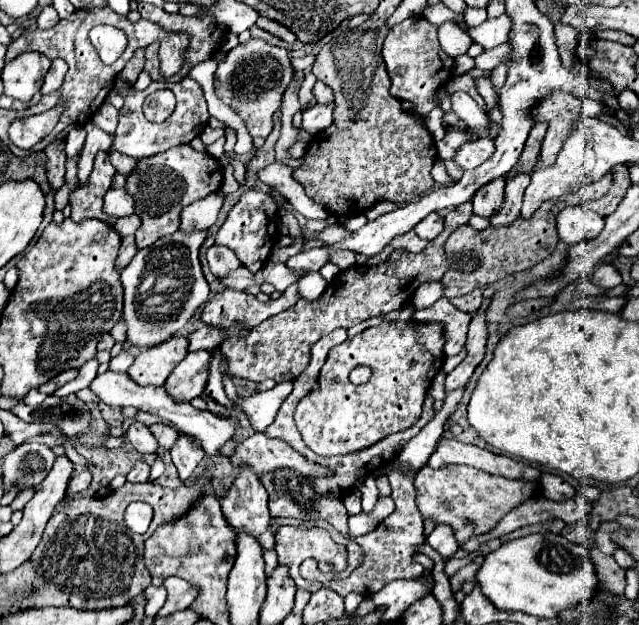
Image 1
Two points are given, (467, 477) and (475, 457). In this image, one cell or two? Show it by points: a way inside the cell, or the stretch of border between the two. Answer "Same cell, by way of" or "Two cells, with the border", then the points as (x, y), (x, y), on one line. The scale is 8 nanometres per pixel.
Two cells, with the border (427, 465), (434, 469), (466, 466), (474, 468), (476, 471), (487, 472), (488, 475), (539, 483)

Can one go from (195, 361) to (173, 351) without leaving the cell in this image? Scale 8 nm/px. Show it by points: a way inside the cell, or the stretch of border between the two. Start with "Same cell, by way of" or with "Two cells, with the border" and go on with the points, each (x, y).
Two cells, with the border (164, 387), (164, 381), (167, 380), (167, 378), (171, 375), (171, 372), (173, 372), (173, 370), (185, 359), (185, 356), (187, 356), (188, 352)

